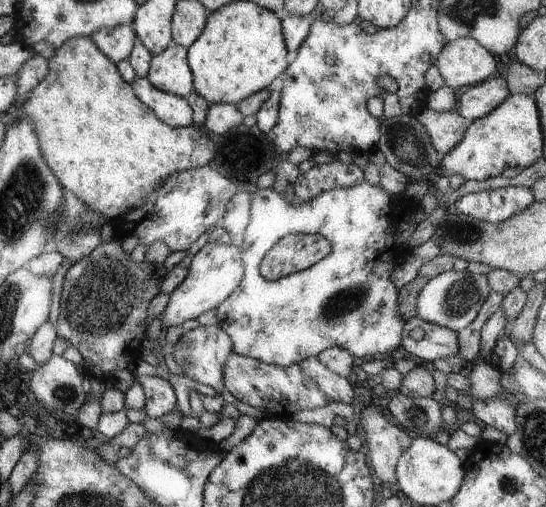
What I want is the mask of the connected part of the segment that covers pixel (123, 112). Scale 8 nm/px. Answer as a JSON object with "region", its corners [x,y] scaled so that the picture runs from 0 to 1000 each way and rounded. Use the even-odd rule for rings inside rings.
{"region":[[[141,71],[126,77],[119,89],[112,89],[101,108],[88,116],[90,142],[64,174],[57,178],[57,191],[42,203],[42,229],[49,235],[57,235],[60,250],[64,250],[64,262],[68,262],[68,274],[71,274],[71,286],[75,290],[75,302],[82,310],[82,321],[93,331],[93,337],[104,347],[114,369],[141,389],[141,393],[156,406],[165,408],[174,420],[181,420],[189,428],[192,438],[212,436],[229,424],[233,416],[240,416],[247,404],[258,404],[266,400],[266,393],[284,377],[288,365],[295,365],[310,345],[317,341],[328,341],[328,337],[342,337],[342,333],[357,333],[357,329],[372,329],[383,325],[383,320],[394,306],[394,286],[386,278],[386,270],[370,252],[363,249],[346,249],[341,252],[321,252],[299,243],[295,235],[284,231],[284,223],[269,211],[256,195],[251,195],[247,181],[244,179],[242,166],[231,162],[222,146],[214,140],[212,124],[207,124],[198,112],[192,112],[178,89],[167,81],[165,71]]]}

